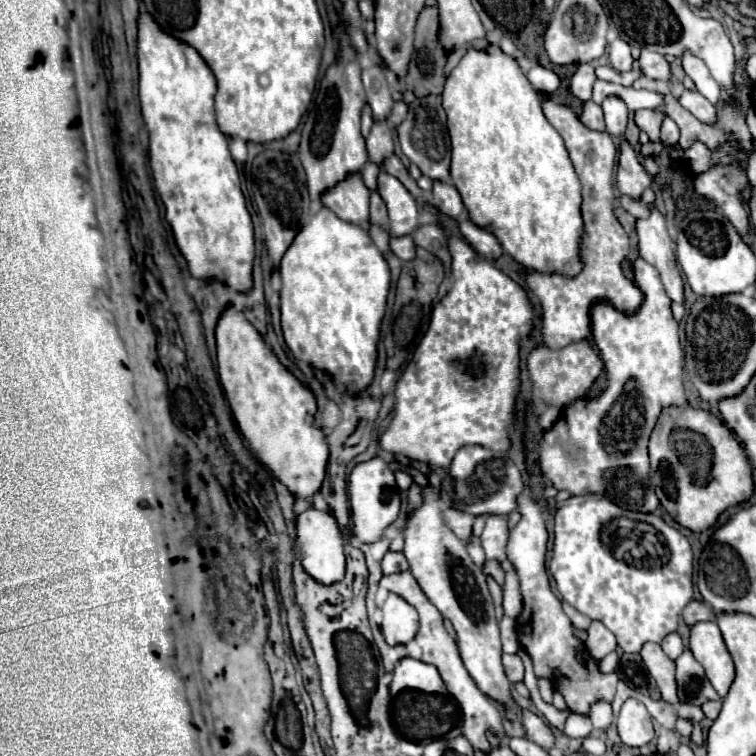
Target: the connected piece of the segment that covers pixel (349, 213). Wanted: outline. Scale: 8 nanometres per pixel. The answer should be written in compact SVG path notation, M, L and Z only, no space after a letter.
M351 174L351 178L345 178L343 182L339 182L339 186L327 190L321 202L347 222L369 222L369 188L365 186L361 174Z

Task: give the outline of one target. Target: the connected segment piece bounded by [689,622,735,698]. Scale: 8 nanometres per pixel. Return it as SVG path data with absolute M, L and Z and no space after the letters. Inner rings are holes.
M697 622L691 628L689 648L695 660L705 668L705 674L717 694L725 698L731 682L735 680L735 666L719 626L715 622Z

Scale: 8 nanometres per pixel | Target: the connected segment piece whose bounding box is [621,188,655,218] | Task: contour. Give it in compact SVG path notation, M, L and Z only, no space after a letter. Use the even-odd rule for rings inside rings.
M647 188L639 198L627 198L627 196L621 196L621 206L633 214L635 218L645 218L647 216L647 204L651 204L655 200L655 194L651 188Z

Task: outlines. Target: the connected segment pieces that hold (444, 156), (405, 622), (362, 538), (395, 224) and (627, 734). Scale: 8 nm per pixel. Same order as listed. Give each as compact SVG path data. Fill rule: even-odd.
M429 94L425 98L417 98L413 104L409 104L409 114L405 122L397 128L399 144L403 154L431 180L447 182L449 180L449 162L451 162L451 144L449 144L449 132L445 126L445 112L441 106L441 96Z
M389 594L381 612L383 612L381 632L389 646L407 644L409 640L415 638L419 628L419 616L415 614L415 608L407 600L399 598L397 594Z
M379 456L357 464L349 474L349 504L353 518L353 536L363 544L373 544L383 538L383 530L397 518L401 500L393 472Z
M381 172L377 192L387 204L391 234L393 236L411 234L419 224L419 208L415 198L409 194L409 190L395 176Z
M635 698L625 700L621 712L615 716L615 724L621 742L627 746L645 746L653 738L651 716L647 708Z

